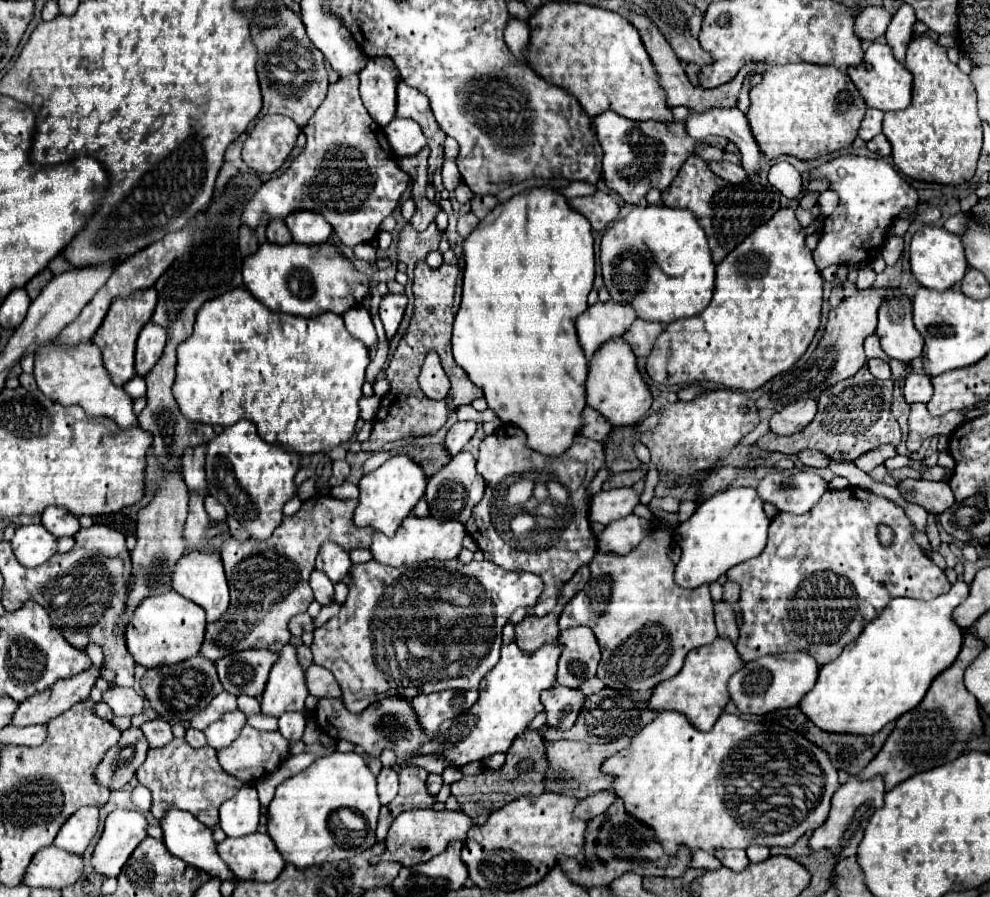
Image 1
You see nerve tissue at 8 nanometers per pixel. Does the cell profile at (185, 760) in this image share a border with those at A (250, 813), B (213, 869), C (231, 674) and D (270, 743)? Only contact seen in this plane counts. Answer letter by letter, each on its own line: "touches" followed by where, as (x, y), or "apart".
A: touches (224, 802)
B: touches (188, 812)
C: apart
D: touches (227, 772)

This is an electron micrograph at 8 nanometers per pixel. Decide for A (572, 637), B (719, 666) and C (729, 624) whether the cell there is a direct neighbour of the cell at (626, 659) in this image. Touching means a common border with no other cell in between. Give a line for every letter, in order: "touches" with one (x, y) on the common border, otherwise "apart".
A: touches (594, 636)
B: touches (684, 661)
C: touches (714, 621)

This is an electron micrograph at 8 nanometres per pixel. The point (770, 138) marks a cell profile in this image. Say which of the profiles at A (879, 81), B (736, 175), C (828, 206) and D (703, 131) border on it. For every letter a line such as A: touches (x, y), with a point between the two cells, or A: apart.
A: touches (856, 88)
B: apart
C: apart
D: touches (752, 135)

